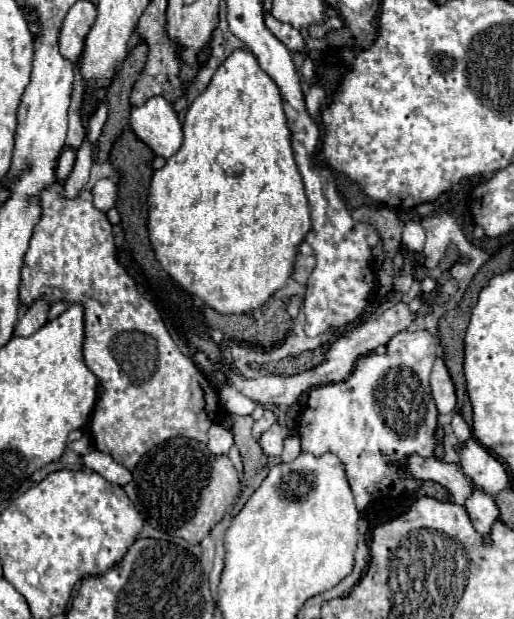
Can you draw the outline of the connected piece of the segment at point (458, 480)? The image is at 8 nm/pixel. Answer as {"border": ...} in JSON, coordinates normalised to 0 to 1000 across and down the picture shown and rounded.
{"border":[[[809,732],[794,735],[782,748],[767,748],[774,758],[774,767],[782,774],[809,774],[809,777],[848,777],[864,784],[875,796],[883,813],[899,816],[903,806],[922,790],[922,780],[899,764],[891,751],[875,751],[864,745],[852,745],[848,738],[817,738]]]}

